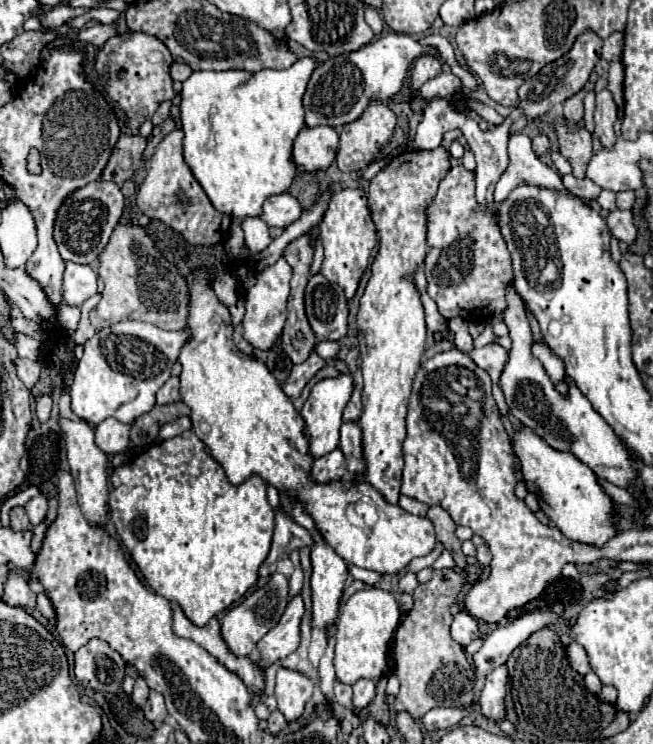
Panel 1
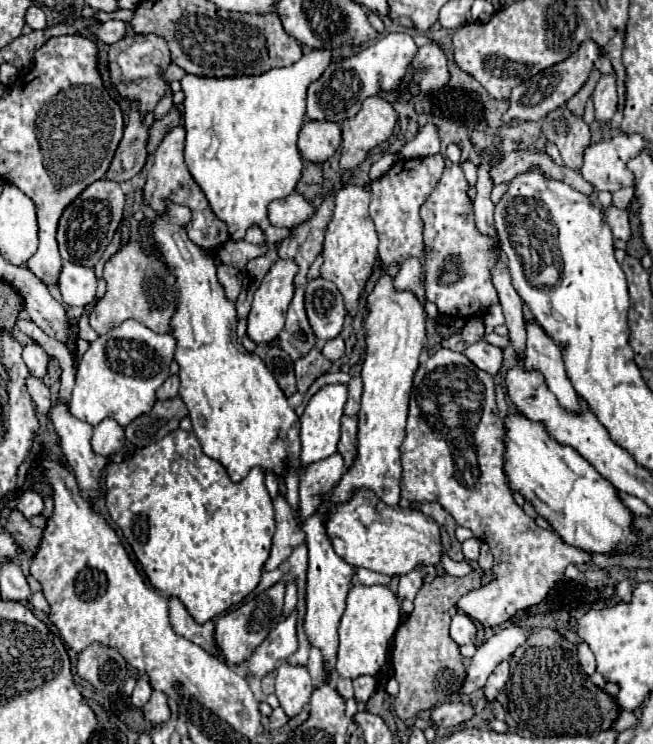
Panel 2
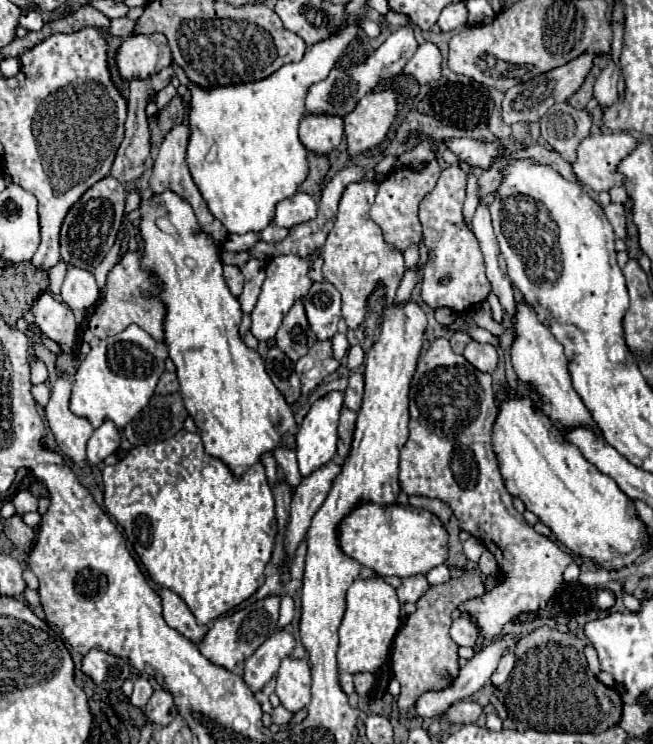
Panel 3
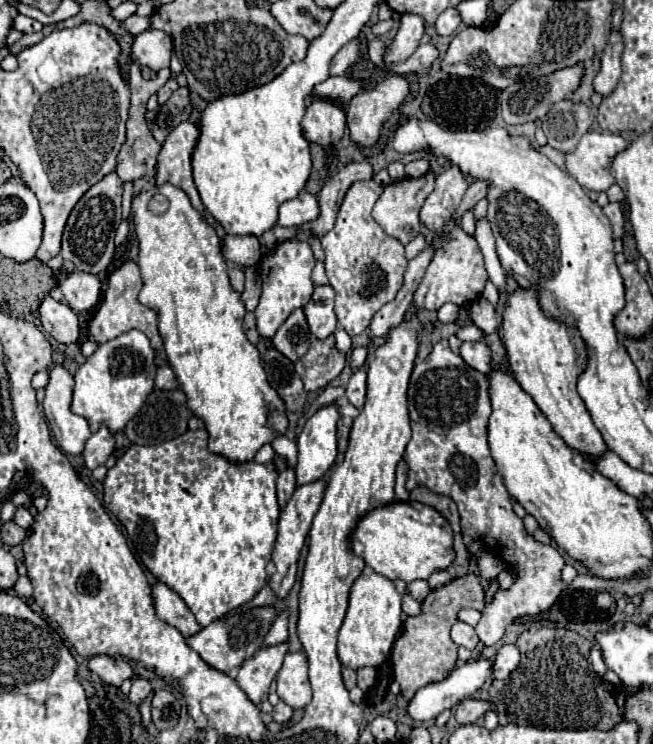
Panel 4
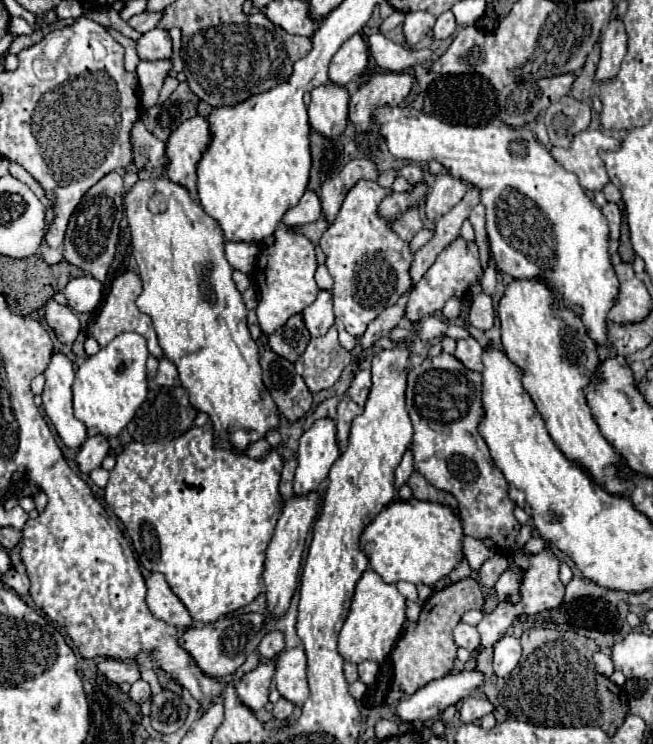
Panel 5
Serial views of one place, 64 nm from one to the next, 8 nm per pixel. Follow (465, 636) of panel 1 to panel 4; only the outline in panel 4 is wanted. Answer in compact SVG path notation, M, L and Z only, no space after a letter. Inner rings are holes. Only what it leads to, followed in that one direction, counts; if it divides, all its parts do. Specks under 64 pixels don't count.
M456 622L452 626L452 640L458 644L458 646L464 646L468 650L474 650L476 644L478 644L478 636L476 636L476 630L466 624L466 622Z

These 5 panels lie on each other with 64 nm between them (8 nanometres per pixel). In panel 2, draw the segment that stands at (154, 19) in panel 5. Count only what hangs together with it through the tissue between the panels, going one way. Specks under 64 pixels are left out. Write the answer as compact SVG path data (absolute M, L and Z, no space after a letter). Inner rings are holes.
M108 20L104 24L98 24L94 30L94 40L104 44L114 44L126 34L126 24L120 20Z

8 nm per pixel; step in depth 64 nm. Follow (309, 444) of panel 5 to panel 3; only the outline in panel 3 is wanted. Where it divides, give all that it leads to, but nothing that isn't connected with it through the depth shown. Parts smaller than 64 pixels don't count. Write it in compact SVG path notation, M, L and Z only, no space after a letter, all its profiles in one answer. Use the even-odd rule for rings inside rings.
M330 392L324 398L318 398L310 412L304 416L302 424L300 424L300 432L296 436L296 454L298 454L298 466L300 466L300 474L312 474L316 468L324 466L326 462L330 462L336 454L336 442L338 442L338 418L340 418L340 410L342 410L342 402L344 402L344 392Z

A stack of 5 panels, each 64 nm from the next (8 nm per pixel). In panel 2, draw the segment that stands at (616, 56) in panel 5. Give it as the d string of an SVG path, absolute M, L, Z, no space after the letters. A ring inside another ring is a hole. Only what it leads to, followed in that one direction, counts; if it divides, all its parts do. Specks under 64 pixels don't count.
M614 72L606 74L600 78L600 82L596 84L596 90L592 94L594 100L594 108L596 108L596 120L604 126L612 120L614 112L616 112L616 80L614 80Z

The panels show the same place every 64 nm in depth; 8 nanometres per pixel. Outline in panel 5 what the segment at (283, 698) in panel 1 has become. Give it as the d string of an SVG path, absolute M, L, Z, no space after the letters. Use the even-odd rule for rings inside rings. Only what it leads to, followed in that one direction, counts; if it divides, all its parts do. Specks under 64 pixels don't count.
M302 646L284 650L280 654L274 680L280 696L292 704L304 704L308 700L310 690L306 682L306 654Z

